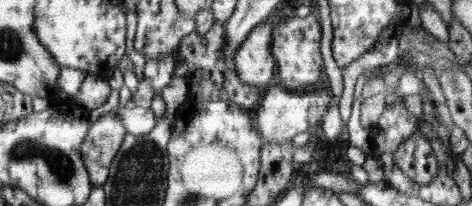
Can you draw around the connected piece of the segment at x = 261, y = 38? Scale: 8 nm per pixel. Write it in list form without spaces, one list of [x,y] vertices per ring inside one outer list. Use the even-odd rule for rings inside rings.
[[[266,21],[245,39],[236,54],[234,65],[243,84],[263,90],[271,83],[275,61],[271,51],[272,28]]]

